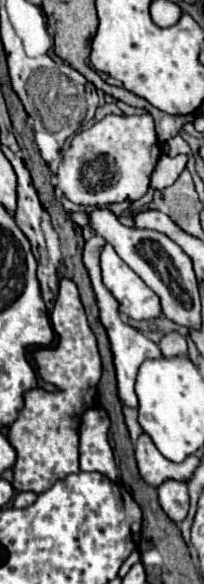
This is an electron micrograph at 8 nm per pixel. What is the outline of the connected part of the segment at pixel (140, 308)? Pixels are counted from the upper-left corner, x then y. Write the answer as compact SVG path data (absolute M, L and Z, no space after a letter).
M109 243L101 251L101 271L103 271L103 283L113 293L113 297L119 301L121 313L129 315L131 319L157 319L161 315L159 297L155 297L155 293L151 293L151 289L147 289L147 285L143 285L141 277L135 277L135 273L131 273L131 269L127 269L124 261L119 261L119 255L115 253L115 249L111 249Z

